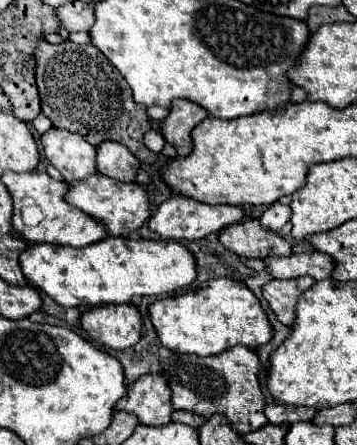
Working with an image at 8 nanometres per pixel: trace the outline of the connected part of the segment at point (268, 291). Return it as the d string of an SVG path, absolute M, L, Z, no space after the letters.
M298 277L298 279L272 279L262 287L262 295L268 301L270 309L276 313L278 321L286 327L292 327L294 321L294 307L306 289L314 285L312 277Z

